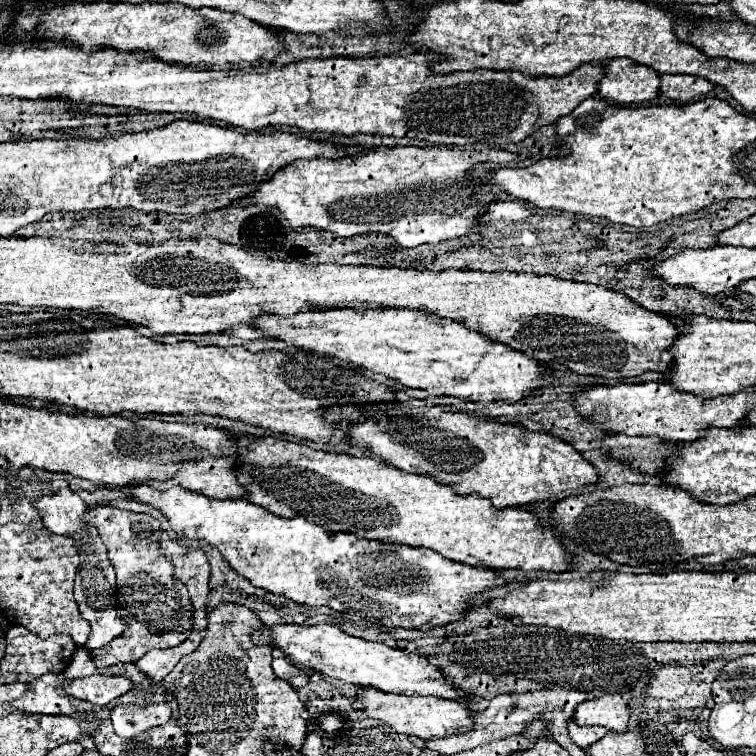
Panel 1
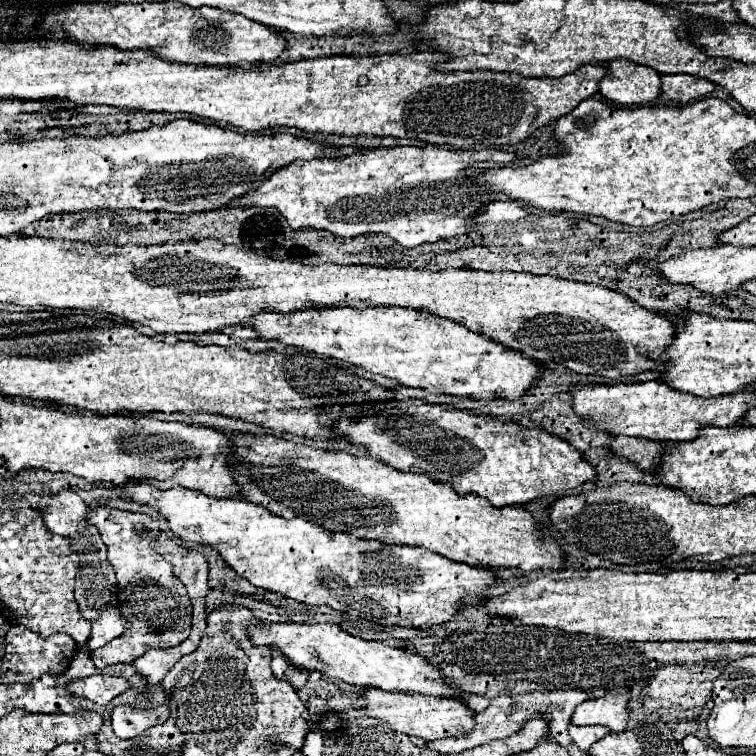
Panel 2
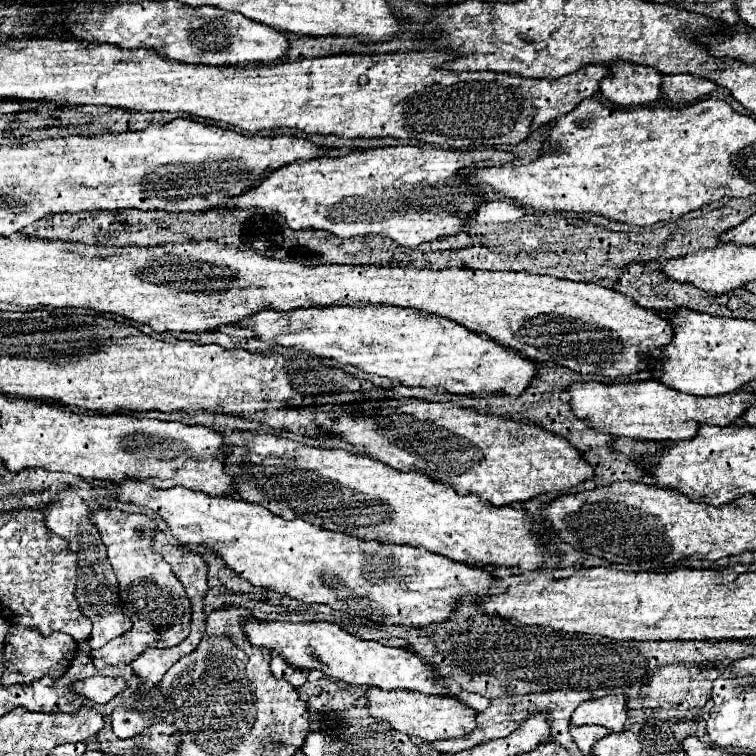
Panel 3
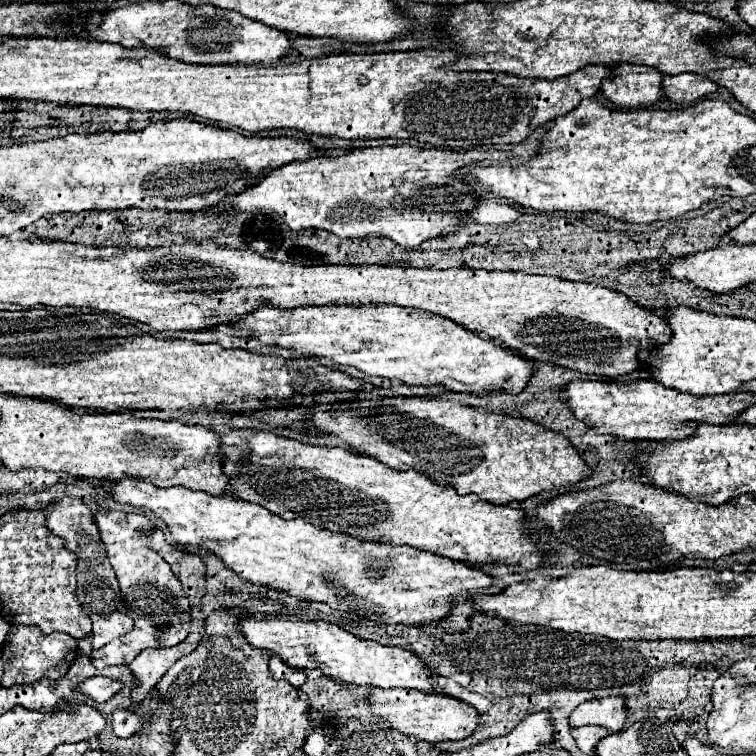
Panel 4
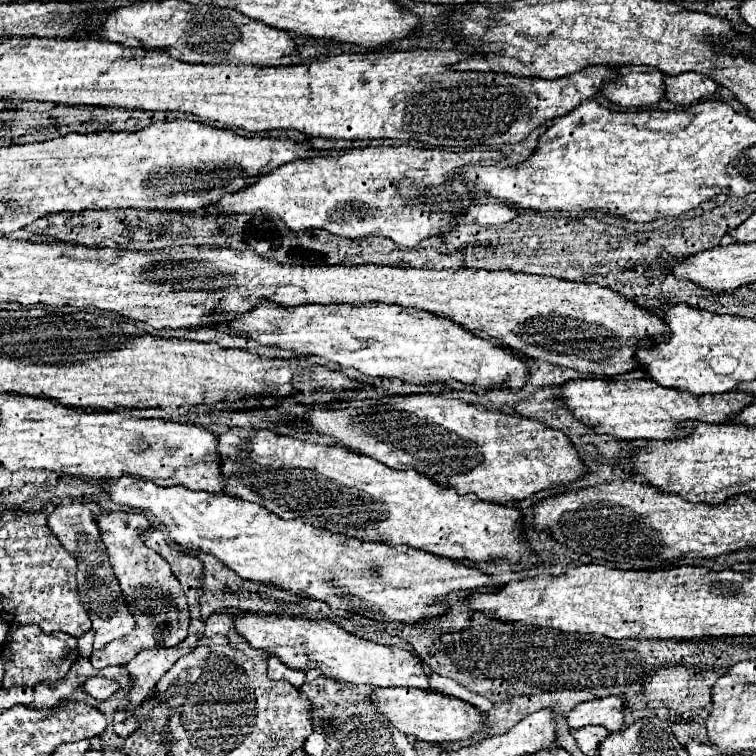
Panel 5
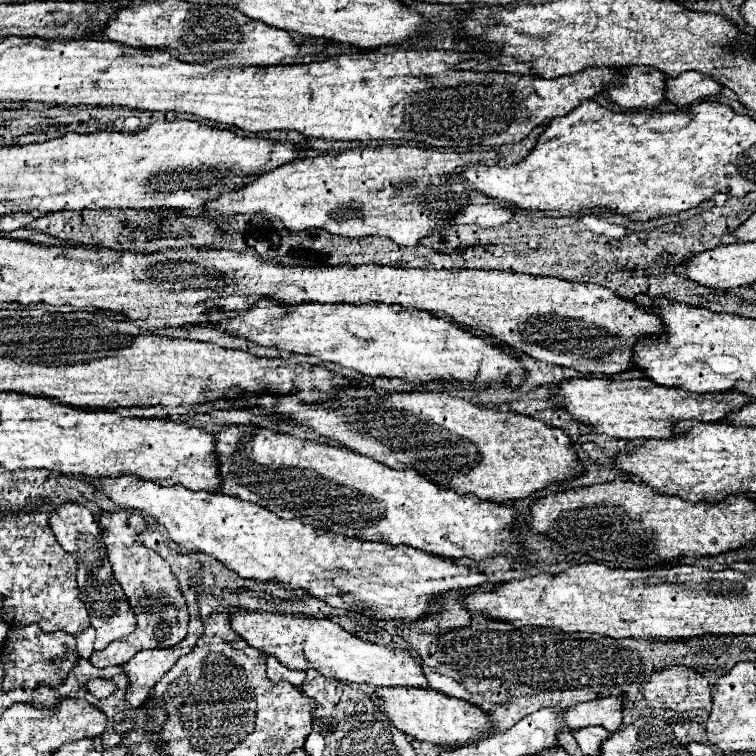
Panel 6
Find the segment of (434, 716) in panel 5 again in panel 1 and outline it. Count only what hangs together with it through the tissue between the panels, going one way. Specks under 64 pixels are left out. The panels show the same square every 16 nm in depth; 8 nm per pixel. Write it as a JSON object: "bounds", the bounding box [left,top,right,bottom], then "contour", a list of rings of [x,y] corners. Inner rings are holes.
{"bounds":[356,688,472,740],"contour":[[[360,688],[356,694],[356,710],[364,710],[368,718],[380,720],[382,724],[390,726],[394,732],[416,736],[422,740],[430,738],[446,738],[452,734],[464,734],[472,728],[470,710],[464,704],[456,704],[454,700],[434,698],[434,696],[400,696],[400,694],[386,694],[374,688]]]}

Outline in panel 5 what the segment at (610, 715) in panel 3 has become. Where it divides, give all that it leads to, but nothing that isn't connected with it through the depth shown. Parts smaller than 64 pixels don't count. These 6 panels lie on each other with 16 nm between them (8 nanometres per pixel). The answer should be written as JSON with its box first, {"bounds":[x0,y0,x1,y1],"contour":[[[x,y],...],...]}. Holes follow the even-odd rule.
{"bounds":[568,696,624,732],"contour":[[[608,696],[582,702],[568,716],[570,728],[582,728],[590,724],[604,726],[608,732],[618,732],[624,724],[624,700],[620,696]]]}

